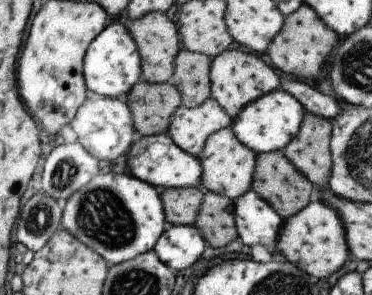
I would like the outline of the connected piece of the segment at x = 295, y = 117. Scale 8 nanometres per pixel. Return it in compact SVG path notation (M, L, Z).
M277 88L243 106L238 114L232 118L228 127L243 146L257 155L269 151L282 151L282 148L298 131L304 114L304 108L294 96L281 90L281 88Z

